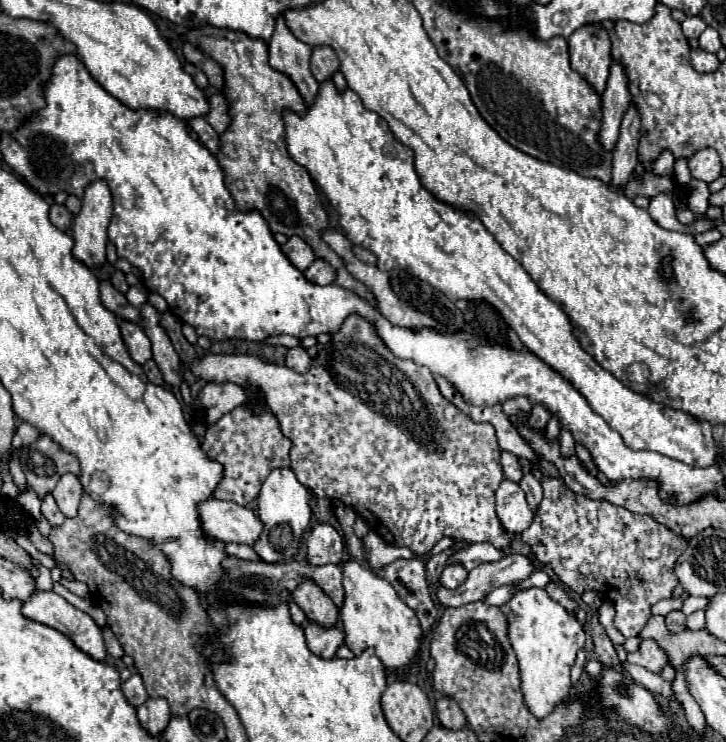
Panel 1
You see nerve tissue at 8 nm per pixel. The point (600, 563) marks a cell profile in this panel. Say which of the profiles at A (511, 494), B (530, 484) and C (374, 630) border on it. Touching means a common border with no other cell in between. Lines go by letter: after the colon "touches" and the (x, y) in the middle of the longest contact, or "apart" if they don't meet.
A: touches (529, 525)
B: touches (542, 491)
C: apart

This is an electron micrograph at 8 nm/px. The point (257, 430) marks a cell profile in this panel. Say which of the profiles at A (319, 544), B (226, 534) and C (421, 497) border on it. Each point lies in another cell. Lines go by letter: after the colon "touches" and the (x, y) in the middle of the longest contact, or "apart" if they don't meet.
A: apart
B: touches (232, 501)
C: touches (283, 433)

